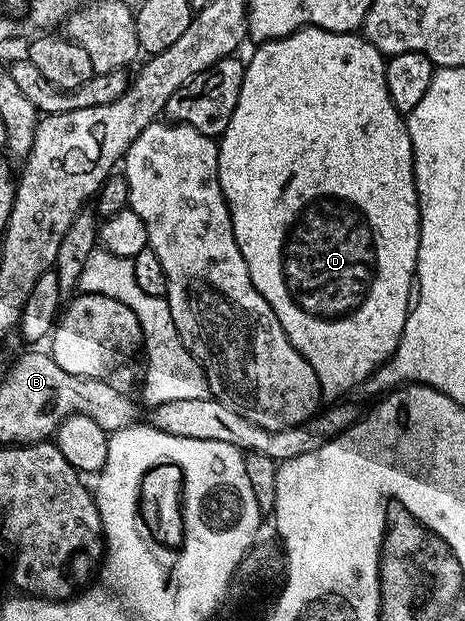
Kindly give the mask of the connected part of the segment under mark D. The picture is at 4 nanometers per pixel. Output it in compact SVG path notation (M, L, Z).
M303 27L297 29L295 33L288 34L287 37L277 37L274 41L261 42L257 48L258 50L251 55L250 62L245 62L242 86L240 87L238 102L236 103L236 111L232 111L232 119L218 141L218 182L222 188L226 205L230 209L234 238L240 247L240 255L244 255L244 263L248 263L248 275L252 279L256 291L260 291L260 295L264 295L268 307L272 307L272 311L276 311L276 319L280 319L280 327L284 327L284 331L288 335L288 339L296 347L296 351L300 351L300 355L312 367L312 371L316 371L321 392L325 394L325 396L327 393L330 399L338 399L346 395L341 395L341 393L346 393L349 389L351 392L368 374L379 369L379 367L394 354L396 347L400 343L400 335L402 334L402 328L406 322L406 314L409 313L412 308L412 290L416 285L416 270L418 267L419 222L418 192L416 191L416 183L414 182L414 148L412 147L410 136L406 130L403 114L398 112L397 107L392 103L392 99L388 95L388 83L386 82L387 58L373 43L367 41L365 37L359 35L357 32L333 33L327 29Z

